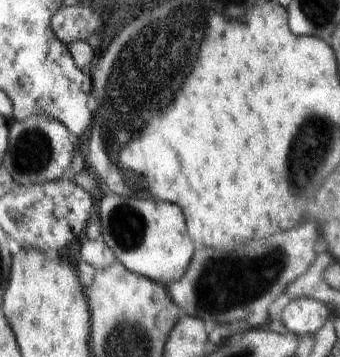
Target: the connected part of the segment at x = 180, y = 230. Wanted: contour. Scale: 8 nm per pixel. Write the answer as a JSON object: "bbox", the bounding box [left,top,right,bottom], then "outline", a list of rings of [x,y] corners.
{"bbox":[98,192,194,286],"outline":[[[107,192],[98,206],[100,238],[112,248],[114,257],[130,272],[167,286],[184,276],[194,246],[185,218],[178,206],[156,198],[140,199]]]}

